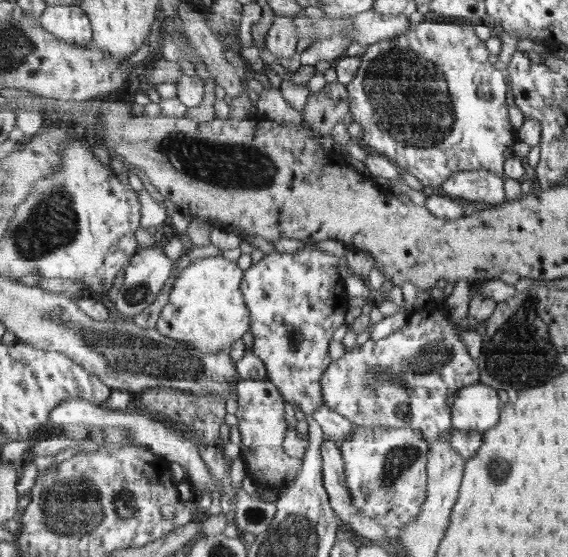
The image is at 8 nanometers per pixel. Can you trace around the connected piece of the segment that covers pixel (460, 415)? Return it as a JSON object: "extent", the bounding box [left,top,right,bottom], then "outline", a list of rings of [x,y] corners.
{"extent":[453,382,502,431],"outline":[[[482,382],[462,389],[453,405],[453,427],[462,431],[482,431],[492,429],[501,418],[502,401],[498,391]]]}

